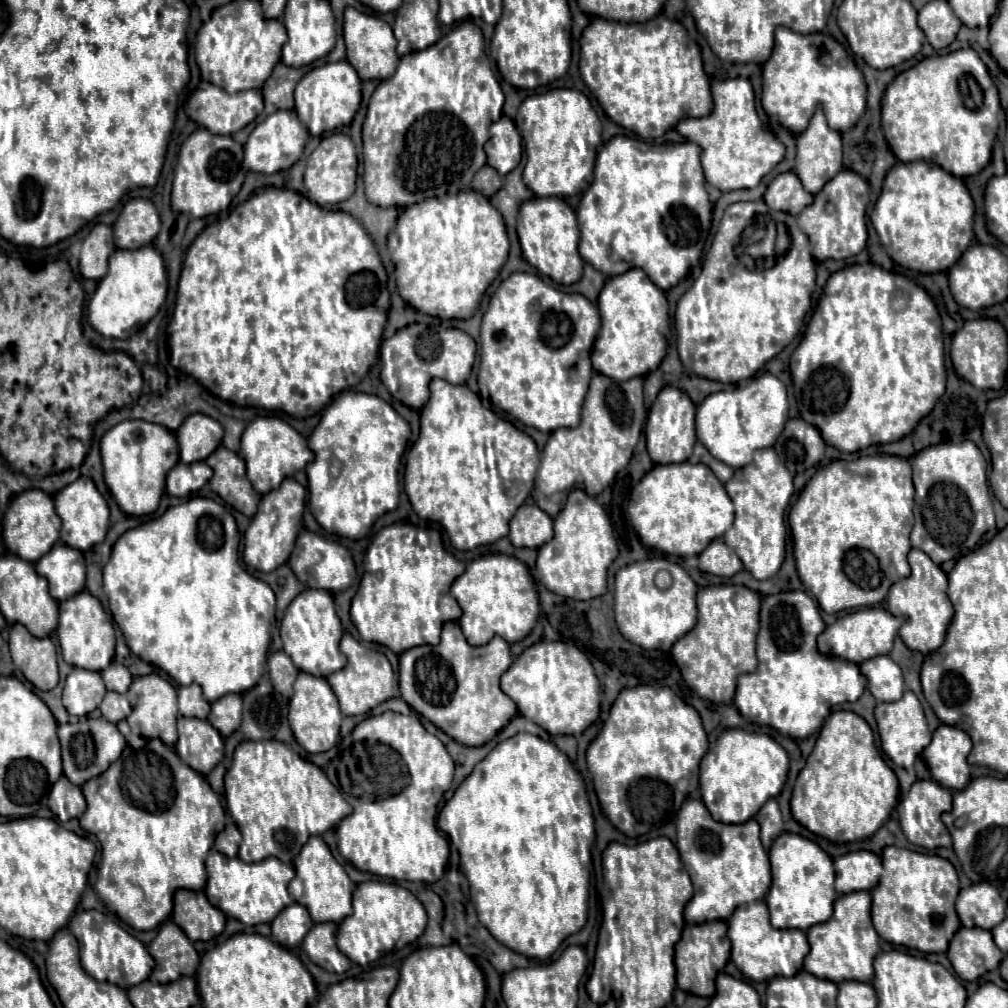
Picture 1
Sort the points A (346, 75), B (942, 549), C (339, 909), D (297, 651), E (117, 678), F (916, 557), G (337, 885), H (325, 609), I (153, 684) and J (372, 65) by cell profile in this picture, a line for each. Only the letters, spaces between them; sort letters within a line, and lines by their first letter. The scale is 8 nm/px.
A
B
C G
D H
E
F
I
J

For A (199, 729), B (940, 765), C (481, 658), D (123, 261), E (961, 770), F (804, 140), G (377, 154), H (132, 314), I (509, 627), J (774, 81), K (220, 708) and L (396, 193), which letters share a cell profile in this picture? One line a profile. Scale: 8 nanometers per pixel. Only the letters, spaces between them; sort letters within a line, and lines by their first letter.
A
B E
C
D H
F
G L
I
J
K

